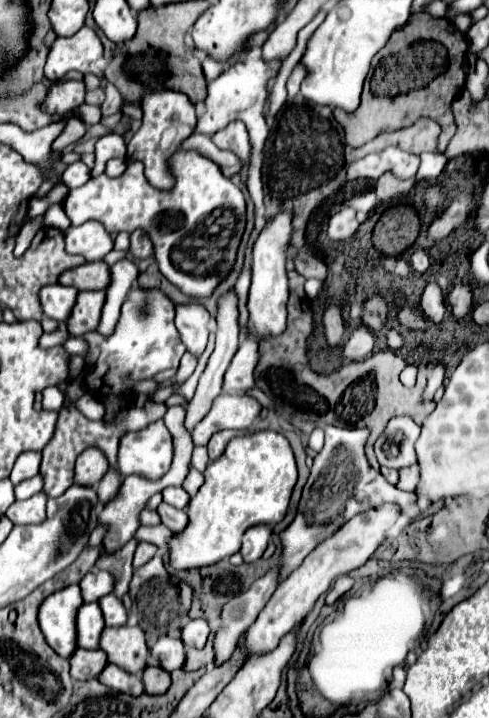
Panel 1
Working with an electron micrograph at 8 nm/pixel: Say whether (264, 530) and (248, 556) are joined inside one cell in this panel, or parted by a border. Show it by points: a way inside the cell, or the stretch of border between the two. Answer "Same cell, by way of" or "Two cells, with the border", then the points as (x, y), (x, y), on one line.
Same cell, by way of (251, 556)

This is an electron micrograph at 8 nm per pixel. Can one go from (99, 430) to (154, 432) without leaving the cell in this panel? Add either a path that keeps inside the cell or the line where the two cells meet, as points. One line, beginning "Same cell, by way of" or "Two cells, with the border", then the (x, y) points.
Two cells, with the border (118, 466), (118, 446), (123, 435), (141, 431), (149, 423), (162, 420)

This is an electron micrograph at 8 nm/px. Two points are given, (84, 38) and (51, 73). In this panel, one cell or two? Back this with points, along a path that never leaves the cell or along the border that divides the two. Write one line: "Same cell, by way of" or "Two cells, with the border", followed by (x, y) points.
Same cell, by way of (59, 65), (50, 67)

